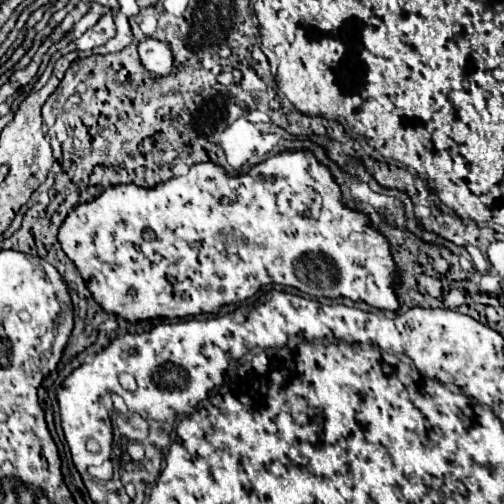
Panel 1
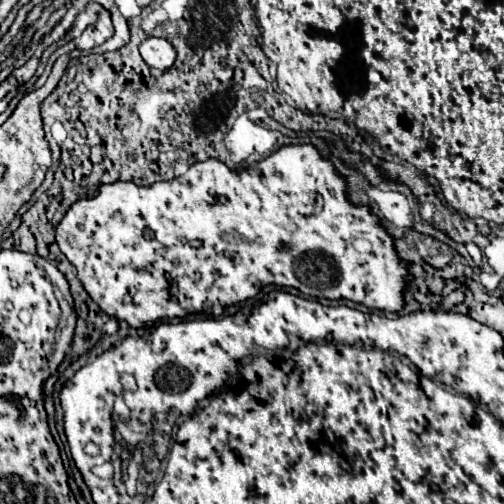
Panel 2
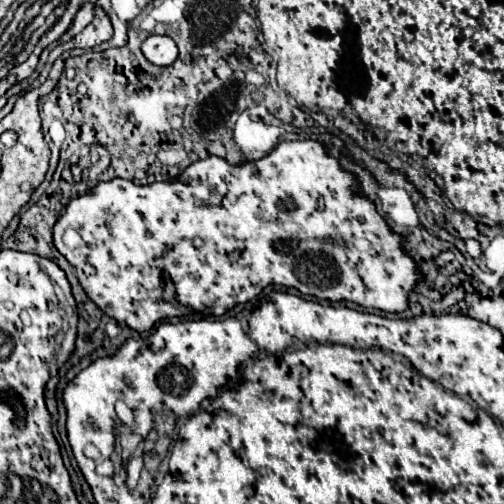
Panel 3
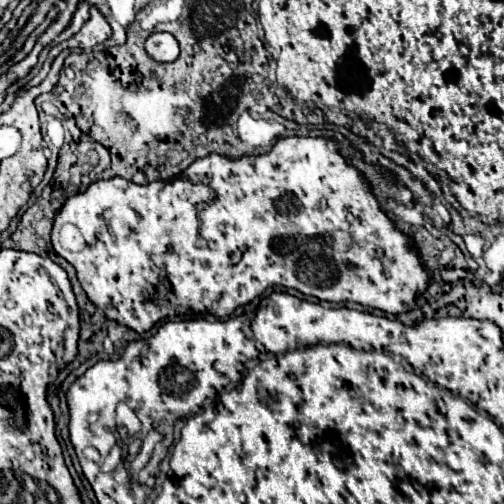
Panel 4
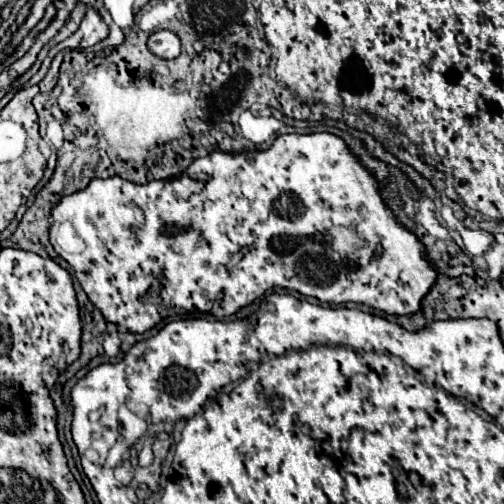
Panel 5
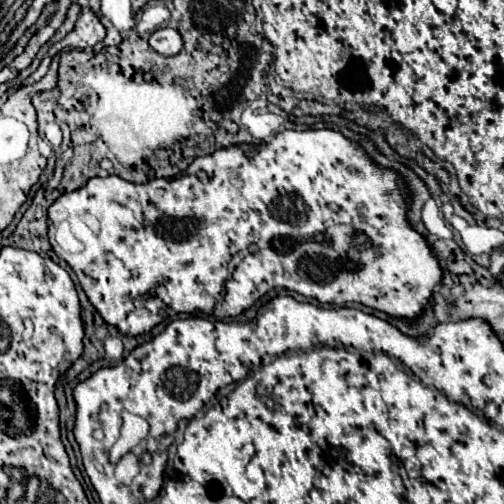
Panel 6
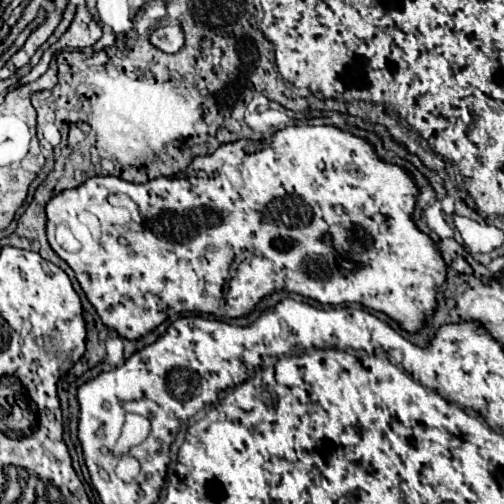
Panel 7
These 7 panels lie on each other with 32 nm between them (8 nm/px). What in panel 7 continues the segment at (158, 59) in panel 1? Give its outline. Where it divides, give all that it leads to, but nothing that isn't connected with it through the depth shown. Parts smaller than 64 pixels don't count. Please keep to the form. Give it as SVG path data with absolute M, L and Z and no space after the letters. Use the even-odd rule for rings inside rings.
M160 26L152 32L150 42L160 52L174 54L184 46L184 32L180 26Z

